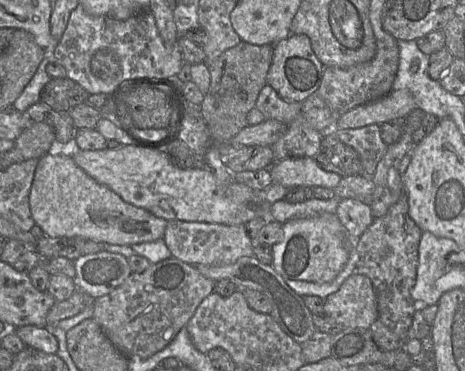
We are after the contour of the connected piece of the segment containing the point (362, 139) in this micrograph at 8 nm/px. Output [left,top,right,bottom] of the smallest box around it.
[334,124,386,178]

